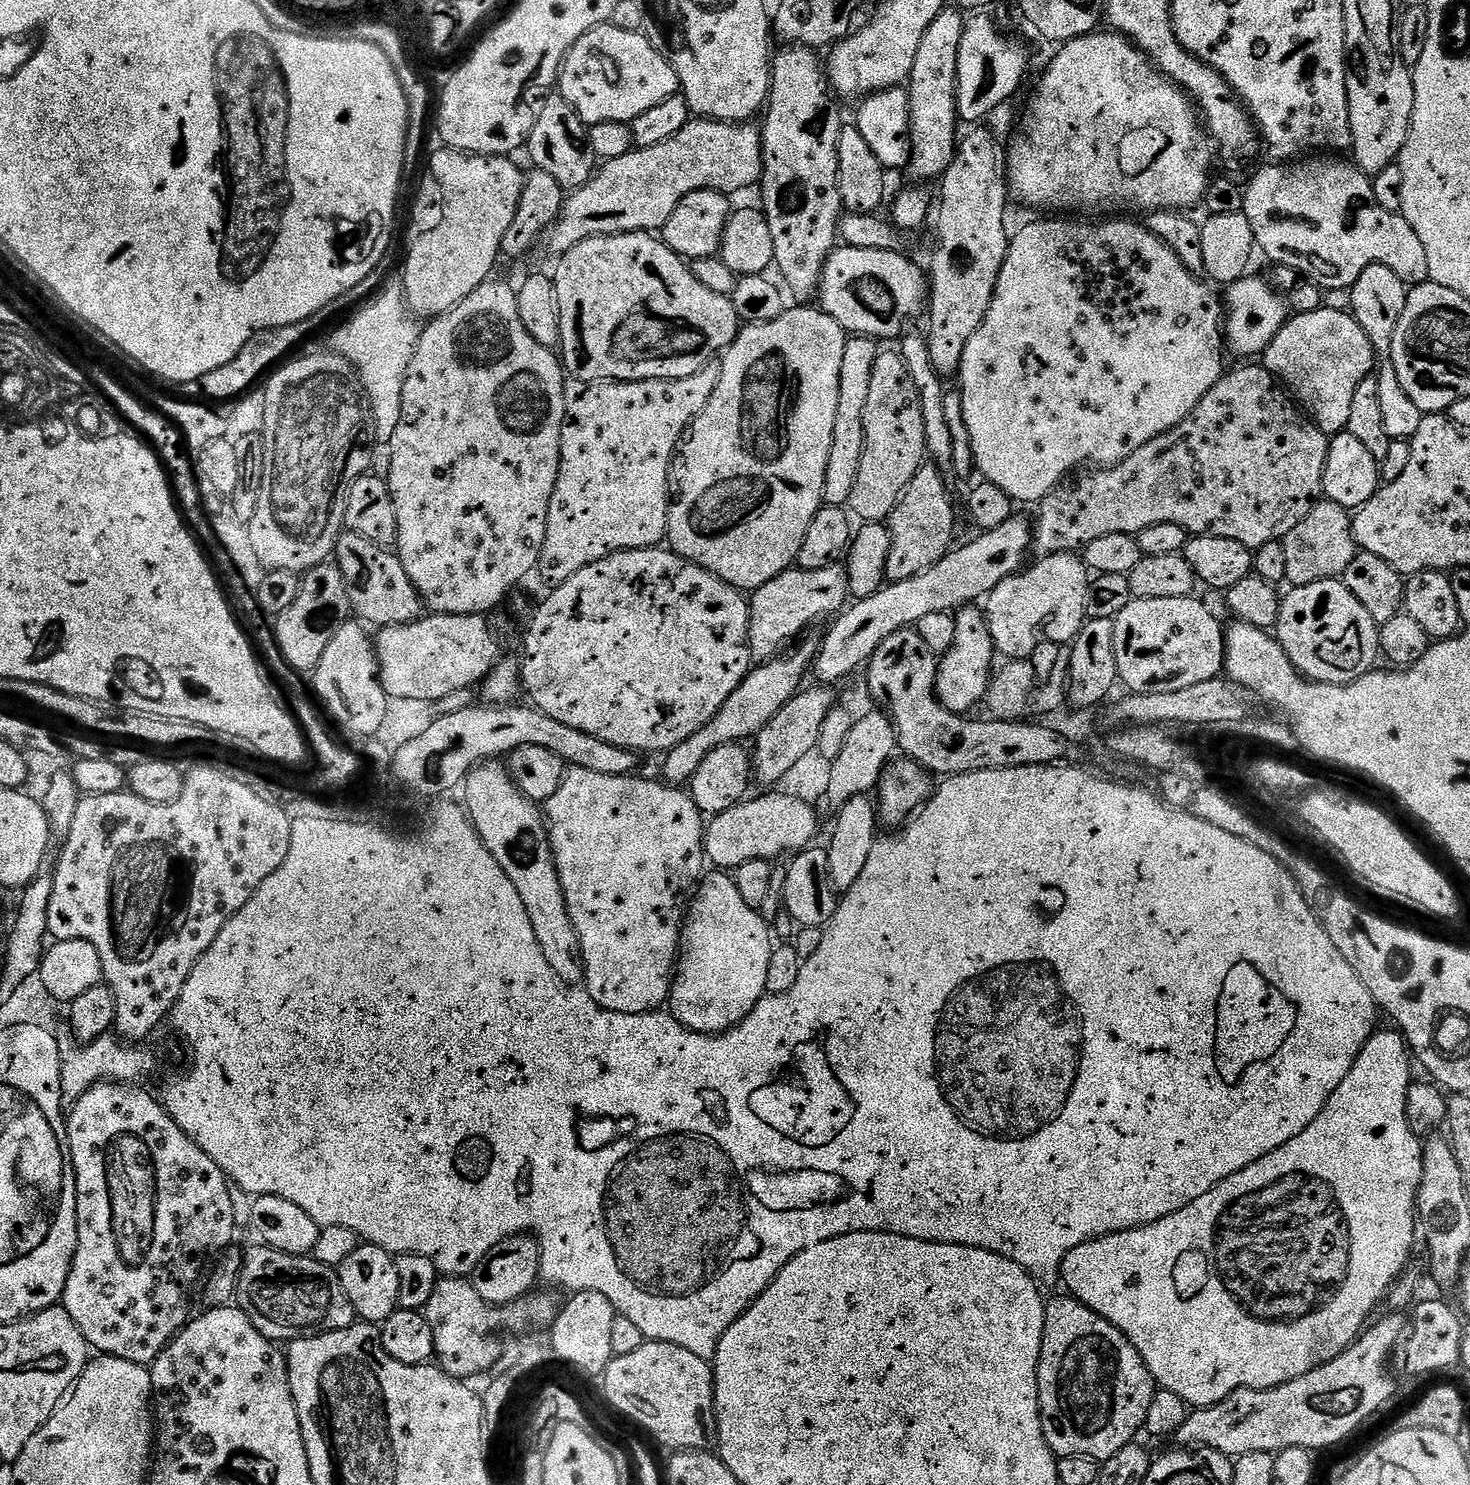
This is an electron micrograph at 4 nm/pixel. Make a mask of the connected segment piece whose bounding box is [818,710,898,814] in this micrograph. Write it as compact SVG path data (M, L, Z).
M879 710L871 711L853 723L850 735L846 738L846 746L842 746L842 754L831 761L830 786L827 787L824 799L818 804L822 812L833 813L850 802L850 798L868 796L879 785L880 776L897 751L896 731L891 720Z

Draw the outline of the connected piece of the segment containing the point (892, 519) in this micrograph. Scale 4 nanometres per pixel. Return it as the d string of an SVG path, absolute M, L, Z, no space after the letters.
M928 462L917 470L905 486L896 508L886 520L888 531L892 534L890 558L886 558L886 577L889 581L914 578L930 566L942 562L942 558L952 551L952 535L956 532L956 512L952 509L948 483L940 469Z

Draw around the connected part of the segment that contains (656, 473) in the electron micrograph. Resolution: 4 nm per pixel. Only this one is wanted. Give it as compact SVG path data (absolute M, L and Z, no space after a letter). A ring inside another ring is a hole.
M719 363L702 366L698 374L677 380L626 380L584 384L569 379L564 385L564 425L560 439L560 469L550 510L546 518L546 542L538 576L548 586L565 584L578 570L615 552L654 548L665 543L668 534L668 501L672 457L684 439L689 424L710 402L720 377Z

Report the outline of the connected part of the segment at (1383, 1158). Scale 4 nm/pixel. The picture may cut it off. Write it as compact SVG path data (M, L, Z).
M1377 1030L1373 1032L1366 1042L1366 1046L1362 1046L1358 1058L1354 1058L1354 1066L1350 1066L1350 1074L1346 1074L1346 1078L1342 1078L1342 1086L1338 1086L1338 1090L1334 1090L1334 1094L1330 1094L1330 1102L1326 1102L1326 1106L1322 1106L1322 1114L1318 1114L1318 1118L1314 1118L1314 1122L1310 1122L1310 1126L1306 1126L1306 1130L1302 1130L1302 1134L1298 1134L1298 1138L1290 1138L1290 1142L1286 1142L1286 1146L1278 1146L1278 1150L1266 1154L1266 1158L1258 1158L1258 1162L1246 1166L1246 1170L1238 1170L1238 1174L1230 1174L1230 1178L1226 1178L1226 1182L1218 1182L1218 1186L1214 1186L1214 1190L1206 1190L1206 1194L1202 1194L1202 1198L1194 1198L1194 1202L1190 1202L1190 1206L1182 1206L1182 1210L1178 1210L1153 1224L1147 1224L1145 1228L1131 1228L1125 1232L1115 1232L1109 1236L1100 1236L1090 1242L1082 1242L1082 1246L1074 1246L1074 1250L1070 1250L1070 1254L1066 1254L1060 1267L1060 1280L1068 1287L1065 1288L1067 1295L1071 1296L1073 1300L1082 1302L1087 1308L1094 1310L1094 1314L1098 1314L1103 1320L1113 1324L1138 1350L1138 1354L1146 1362L1150 1374L1156 1379L1157 1385L1163 1391L1178 1394L1178 1398L1182 1398L1193 1409L1209 1408L1212 1404L1222 1402L1230 1394L1237 1392L1239 1388L1277 1388L1286 1382L1302 1378L1302 1374L1310 1374L1310 1370L1338 1358L1360 1337L1366 1325L1373 1319L1372 1311L1379 1304L1385 1303L1388 1293L1392 1291L1392 1285L1405 1275L1404 1267L1407 1266L1408 1259L1412 1256L1412 1247L1418 1244L1416 1195L1418 1194L1418 1186L1422 1182L1424 1144L1421 1137L1416 1136L1414 1130L1410 1130L1410 1122L1406 1118L1406 1090L1410 1090L1410 1086L1414 1083L1414 1076L1412 1076L1414 1060L1410 1055L1408 1041L1400 1035L1399 1031L1391 1031Z

